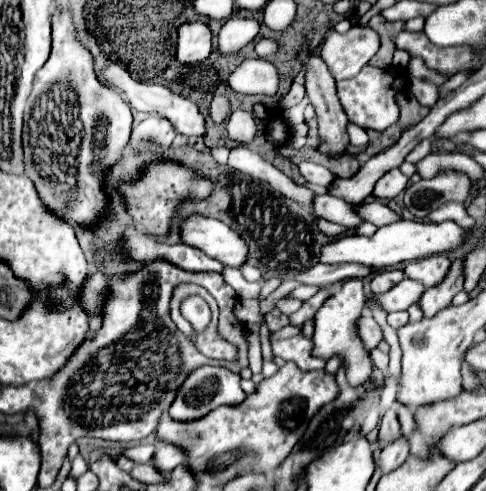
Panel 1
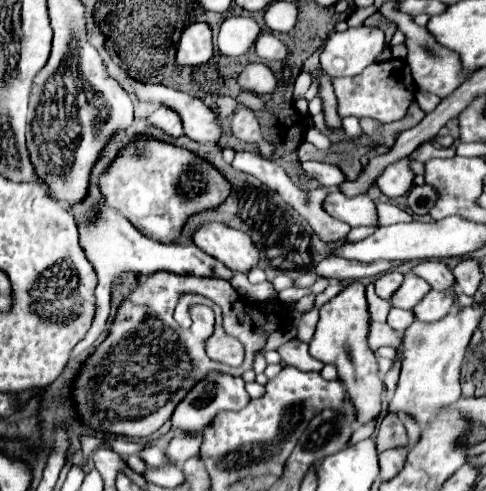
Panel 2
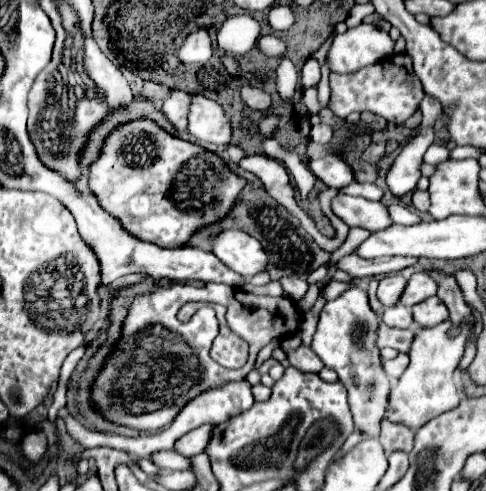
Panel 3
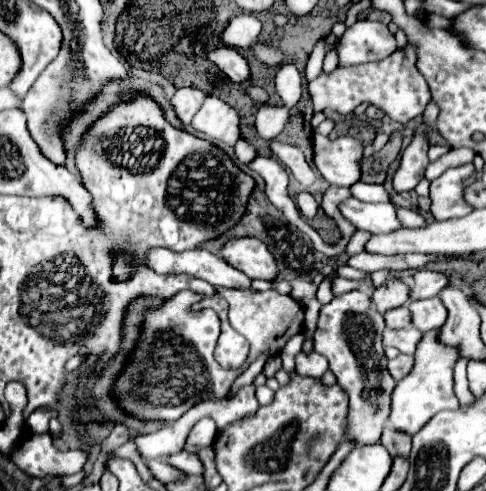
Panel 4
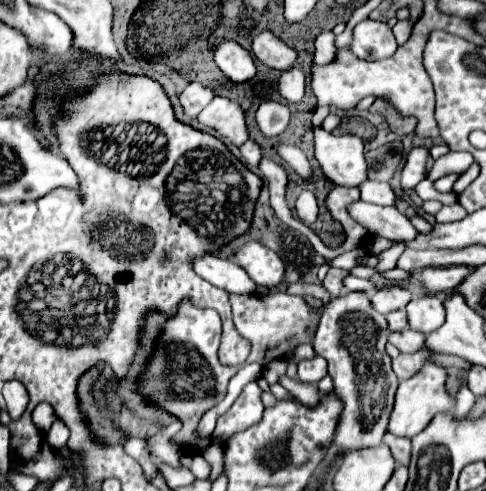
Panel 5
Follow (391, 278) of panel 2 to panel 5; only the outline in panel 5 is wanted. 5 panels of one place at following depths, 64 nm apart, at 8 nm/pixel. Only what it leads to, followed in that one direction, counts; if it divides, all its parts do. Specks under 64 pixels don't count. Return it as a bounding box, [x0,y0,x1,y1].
[372,284,412,314]

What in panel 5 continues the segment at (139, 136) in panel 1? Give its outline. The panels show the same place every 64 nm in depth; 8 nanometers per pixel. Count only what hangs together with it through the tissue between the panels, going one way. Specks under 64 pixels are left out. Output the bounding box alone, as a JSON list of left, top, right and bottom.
[178,82,214,118]

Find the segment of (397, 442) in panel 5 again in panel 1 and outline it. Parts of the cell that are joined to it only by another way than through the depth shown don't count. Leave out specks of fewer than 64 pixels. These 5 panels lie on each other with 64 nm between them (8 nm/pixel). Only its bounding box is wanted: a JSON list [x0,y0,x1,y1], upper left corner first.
[380,408,400,444]

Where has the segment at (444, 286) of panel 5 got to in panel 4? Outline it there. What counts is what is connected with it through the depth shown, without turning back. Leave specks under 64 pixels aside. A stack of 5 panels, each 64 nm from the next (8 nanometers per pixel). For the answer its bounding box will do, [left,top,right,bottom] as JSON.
[410,270,448,302]

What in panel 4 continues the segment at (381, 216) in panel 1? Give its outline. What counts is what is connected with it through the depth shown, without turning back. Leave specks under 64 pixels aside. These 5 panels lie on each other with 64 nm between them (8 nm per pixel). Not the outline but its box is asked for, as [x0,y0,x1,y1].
[396,208,426,228]

